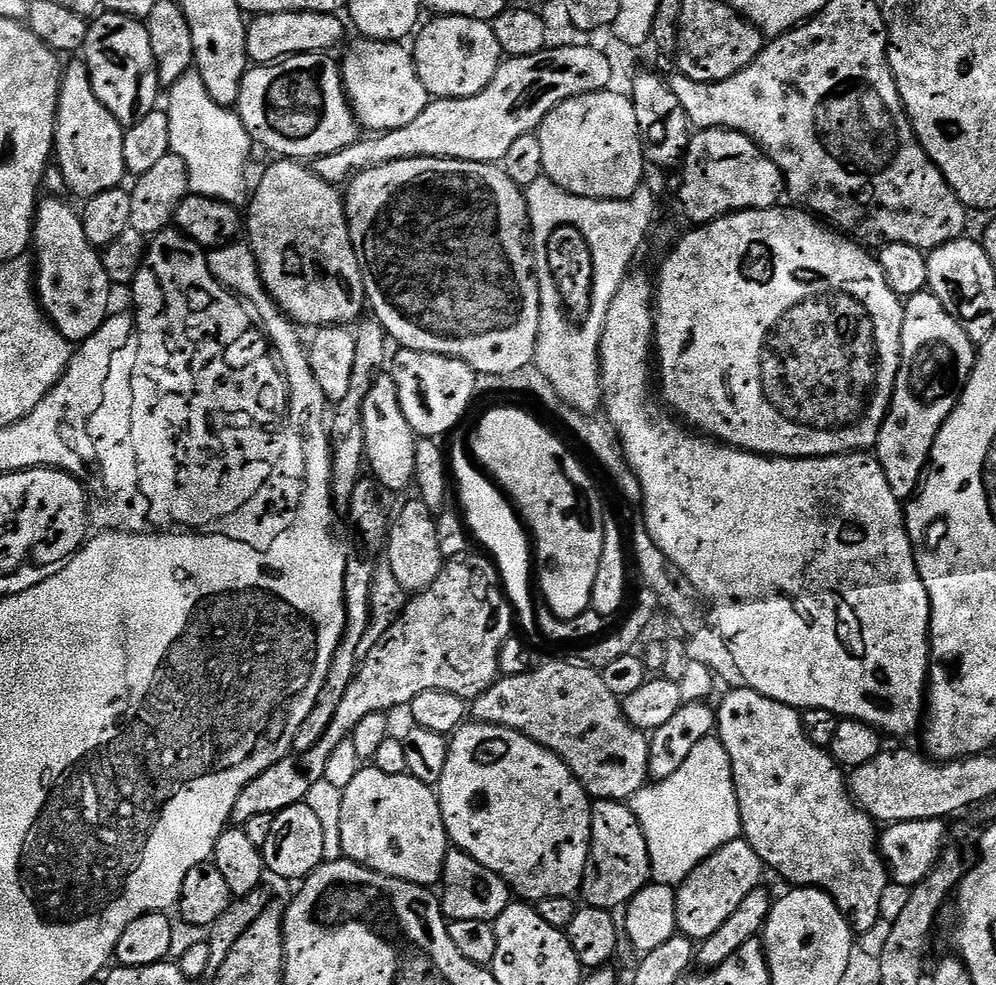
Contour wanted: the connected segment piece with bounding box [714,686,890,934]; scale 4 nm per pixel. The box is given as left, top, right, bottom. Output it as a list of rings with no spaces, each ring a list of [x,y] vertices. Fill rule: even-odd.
[[[739,686],[733,692],[728,692],[724,696],[724,701],[715,709],[716,726],[715,735],[722,742],[726,754],[730,754],[730,766],[732,767],[732,777],[734,778],[734,790],[738,798],[738,810],[740,811],[740,831],[743,839],[747,840],[748,845],[758,854],[758,858],[769,869],[772,868],[784,880],[789,880],[789,885],[798,888],[820,888],[830,899],[842,910],[842,914],[848,919],[849,924],[857,933],[863,934],[870,930],[881,920],[882,912],[880,907],[884,904],[884,895],[888,892],[890,885],[890,873],[888,865],[883,856],[880,855],[880,845],[878,843],[878,824],[872,817],[867,816],[860,809],[859,804],[852,798],[849,781],[846,779],[845,769],[837,764],[831,751],[814,746],[810,738],[806,738],[804,721],[801,713],[795,708],[786,706],[782,702],[774,702],[774,698],[766,698],[758,694],[752,688]]]

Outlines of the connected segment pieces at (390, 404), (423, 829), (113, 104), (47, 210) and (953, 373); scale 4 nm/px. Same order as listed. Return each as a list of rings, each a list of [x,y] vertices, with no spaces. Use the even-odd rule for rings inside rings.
[[[380,374],[373,379],[364,399],[362,418],[366,430],[366,446],[364,455],[367,467],[377,485],[385,493],[404,492],[413,487],[414,454],[416,453],[417,434],[406,422],[406,414],[402,414],[402,406],[398,402],[398,386],[395,379],[388,374]]]
[[[375,766],[361,767],[350,778],[350,786],[342,790],[342,850],[347,859],[366,866],[378,874],[398,878],[402,882],[432,888],[441,883],[444,863],[450,851],[448,831],[442,822],[440,797],[433,785],[423,784],[407,774],[382,774]]]
[[[110,11],[97,15],[88,25],[82,60],[88,65],[94,94],[98,94],[102,106],[106,106],[125,129],[134,126],[134,122],[142,122],[146,114],[157,111],[156,99],[162,85],[156,72],[148,26],[143,19]]]
[[[47,198],[39,201],[36,209],[36,222],[34,225],[34,287],[41,308],[44,309],[49,320],[63,336],[73,342],[89,340],[110,315],[108,307],[112,304],[114,285],[104,269],[101,253],[90,242],[86,242],[86,230],[82,230],[80,212],[72,209],[64,198]]]
[[[930,291],[907,297],[902,318],[900,369],[892,391],[892,401],[874,455],[890,482],[890,490],[901,502],[915,497],[926,476],[938,430],[950,418],[964,393],[966,382],[976,365],[977,345],[954,322],[952,315]]]

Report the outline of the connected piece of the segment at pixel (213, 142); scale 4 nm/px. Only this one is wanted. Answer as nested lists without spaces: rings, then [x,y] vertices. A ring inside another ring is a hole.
[[[194,70],[170,85],[169,92],[172,93],[168,96],[166,111],[170,118],[171,155],[186,162],[191,191],[198,196],[209,196],[212,200],[243,205],[250,196],[250,184],[248,188],[244,167],[254,149],[254,141],[239,115],[233,109],[218,106],[218,102],[210,98],[206,82],[202,82]]]

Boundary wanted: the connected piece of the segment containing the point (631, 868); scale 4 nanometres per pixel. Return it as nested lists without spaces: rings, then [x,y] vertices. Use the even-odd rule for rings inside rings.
[[[597,800],[592,804],[591,876],[583,889],[587,907],[620,910],[650,883],[652,867],[642,826],[627,803]]]

